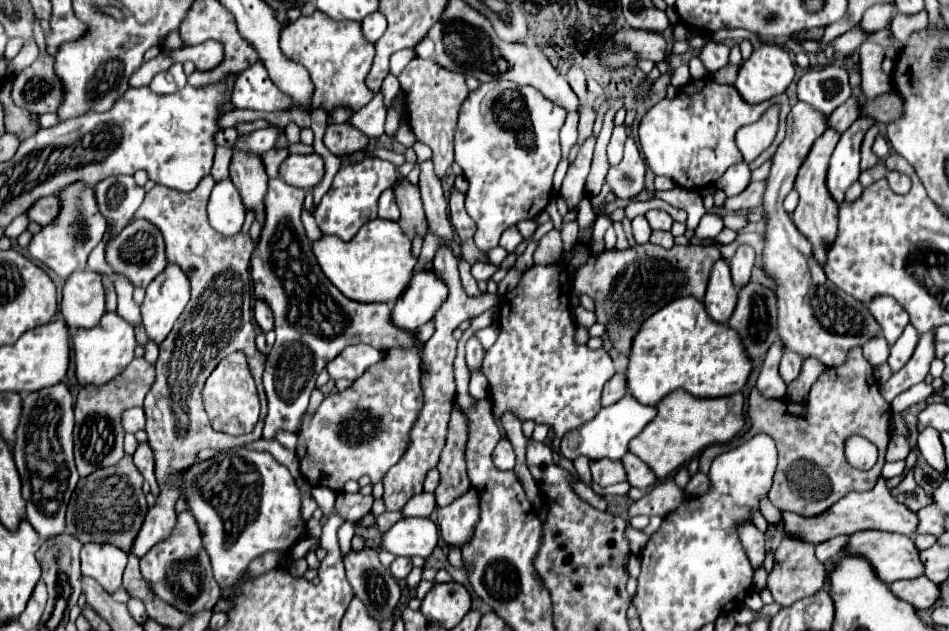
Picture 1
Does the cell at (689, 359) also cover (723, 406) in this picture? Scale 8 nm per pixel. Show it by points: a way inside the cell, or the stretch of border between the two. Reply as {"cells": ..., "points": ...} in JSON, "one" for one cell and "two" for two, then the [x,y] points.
{"cells":"two","points":[[655,406],[665,395],[679,389],[684,389],[687,393],[700,398],[724,397],[741,392]]}

